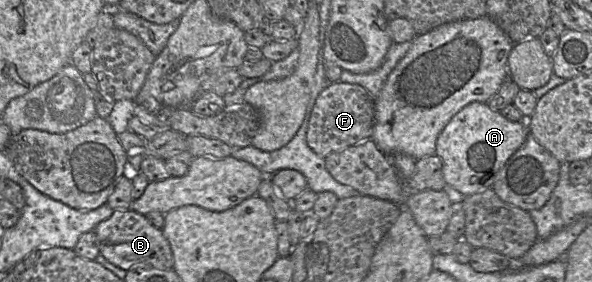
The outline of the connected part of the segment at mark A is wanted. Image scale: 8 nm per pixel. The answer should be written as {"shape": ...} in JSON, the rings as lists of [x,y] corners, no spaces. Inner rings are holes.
{"shape":[[[474,101],[464,106],[451,118],[436,140],[435,155],[438,155],[442,160],[442,173],[446,186],[455,189],[462,196],[480,193],[491,188],[499,170],[529,135],[525,120],[527,119],[509,121],[500,111],[490,109],[487,102]],[[472,176],[477,178],[476,183],[470,182]]]}

